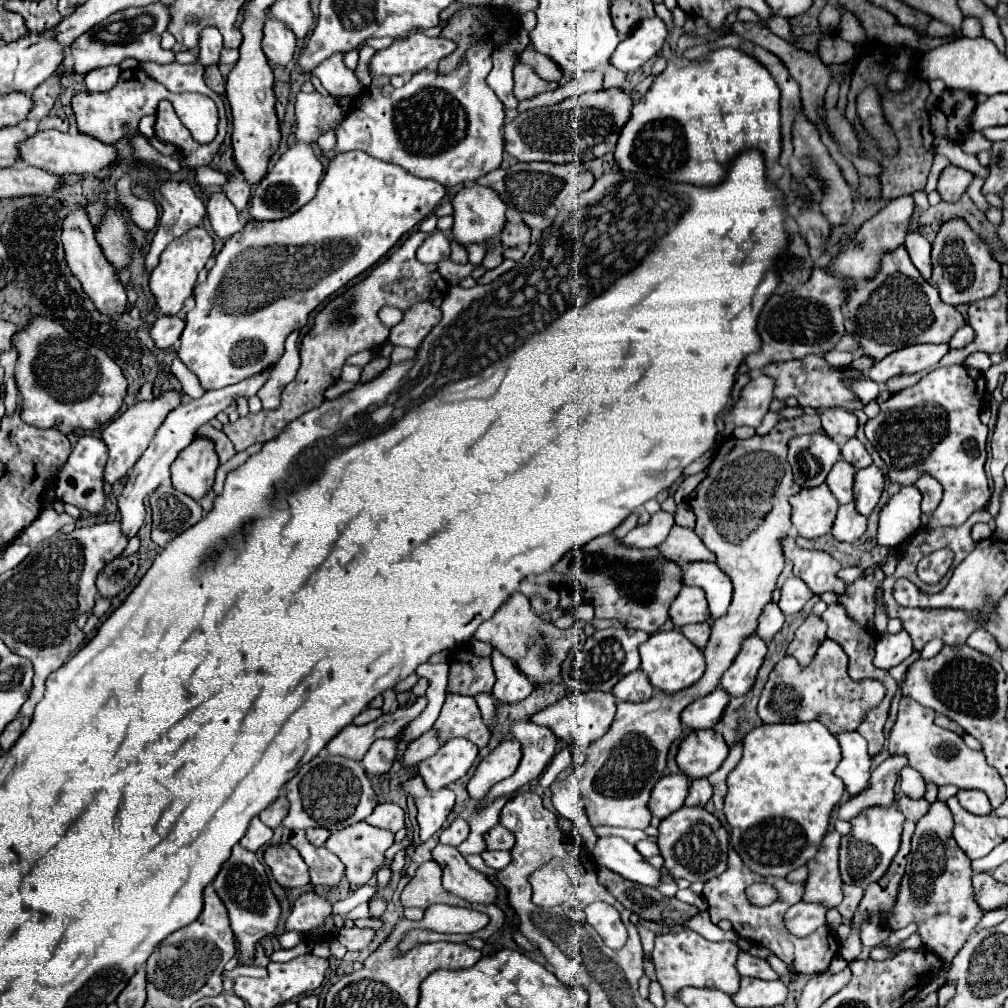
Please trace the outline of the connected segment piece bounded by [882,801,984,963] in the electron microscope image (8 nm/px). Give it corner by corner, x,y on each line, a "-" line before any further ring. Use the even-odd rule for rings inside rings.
940,801
932,803
928,813
916,823
908,867
900,881
896,903
890,911
882,913
882,919
892,931
898,931
908,923
916,923
916,933
922,937
922,945
934,955
940,955
940,961
944,963
954,959
984,915
982,907
974,899
974,871
970,867
970,859
952,839
952,827
954,821
948,805

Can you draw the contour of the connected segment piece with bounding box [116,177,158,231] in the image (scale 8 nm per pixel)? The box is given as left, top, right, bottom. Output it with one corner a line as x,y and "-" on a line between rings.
124,177
118,185
118,205
124,207
124,211
128,213
130,221
142,229
142,231
152,231
156,221
158,221
158,211
156,205
152,201
136,201
130,199
130,179

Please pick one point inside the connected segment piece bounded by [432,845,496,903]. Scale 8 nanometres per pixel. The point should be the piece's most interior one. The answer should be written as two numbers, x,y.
458,877

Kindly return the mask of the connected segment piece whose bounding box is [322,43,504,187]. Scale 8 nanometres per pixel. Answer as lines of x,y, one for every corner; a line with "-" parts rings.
474,43
464,61
452,73
438,73
432,69
424,69
400,89
392,85
384,87
366,87
360,97
352,103
346,119
336,131
336,147
328,153
322,153
326,159
332,159
340,153
348,151
364,151
380,161
394,163
408,171
410,175
422,179
436,179
444,187
454,187
466,181
476,181
488,171
496,169
502,163
502,121
504,121
504,105
494,95
494,91
486,85
486,77
492,71
492,55
494,47
488,43

